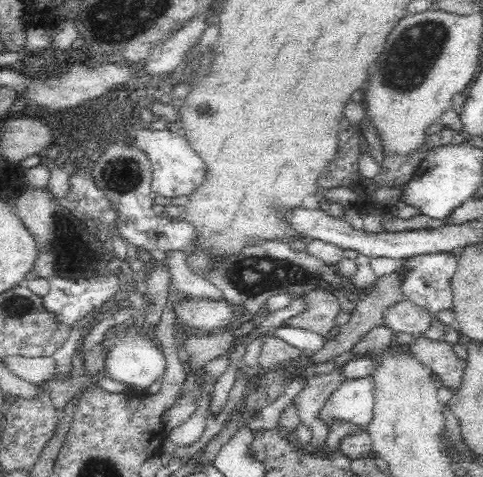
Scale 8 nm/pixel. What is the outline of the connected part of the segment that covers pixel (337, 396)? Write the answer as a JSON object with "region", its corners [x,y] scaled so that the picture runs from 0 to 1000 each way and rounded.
{"region":[[[772,786],[718,797],[683,830],[667,855],[665,874],[683,889],[683,881],[714,881],[739,895],[758,895],[774,870],[776,801]]]}

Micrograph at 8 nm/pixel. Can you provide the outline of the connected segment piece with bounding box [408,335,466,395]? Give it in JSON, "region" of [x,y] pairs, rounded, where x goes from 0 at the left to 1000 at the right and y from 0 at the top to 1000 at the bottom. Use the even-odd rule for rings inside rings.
{"region":[[[870,702],[861,704],[845,732],[878,767],[890,769],[901,795],[917,809],[932,813],[936,826],[948,818],[963,778],[965,757],[952,753],[940,736],[938,723],[905,713],[892,715]]]}

